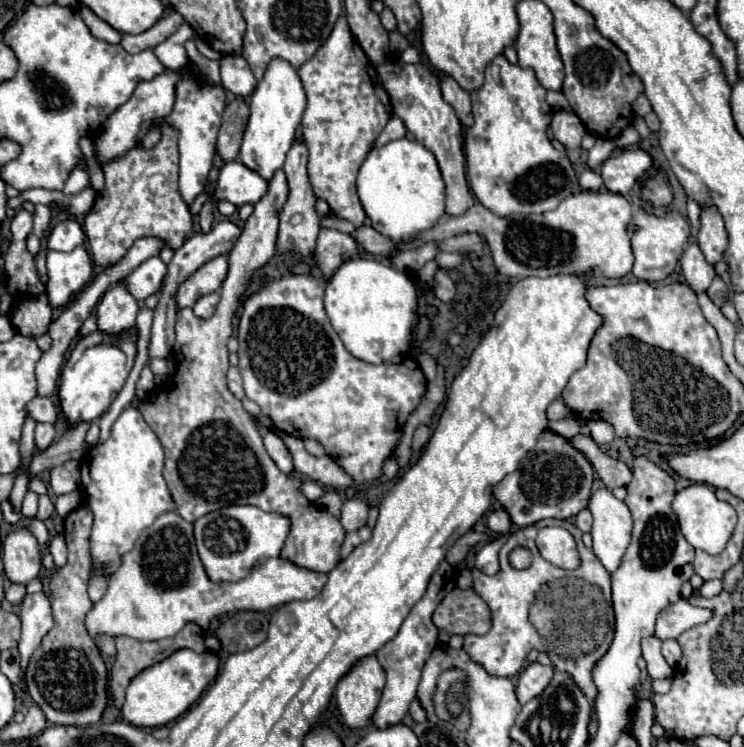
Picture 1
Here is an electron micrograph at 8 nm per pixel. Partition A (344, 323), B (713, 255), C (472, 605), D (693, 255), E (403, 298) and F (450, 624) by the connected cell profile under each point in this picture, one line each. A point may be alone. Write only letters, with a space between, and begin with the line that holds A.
A E
B
C F
D

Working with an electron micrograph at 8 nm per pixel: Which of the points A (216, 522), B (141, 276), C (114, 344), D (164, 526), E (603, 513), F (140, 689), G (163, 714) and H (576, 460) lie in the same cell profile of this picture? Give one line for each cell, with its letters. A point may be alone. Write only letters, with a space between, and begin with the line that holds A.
A
B
C
D
E
F G
H

